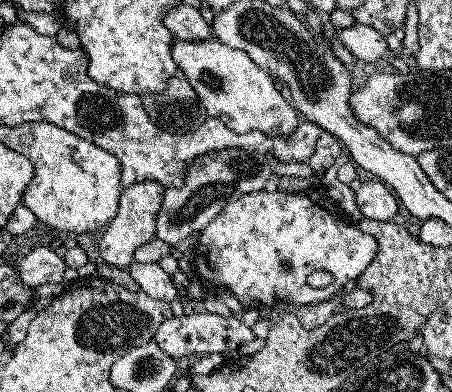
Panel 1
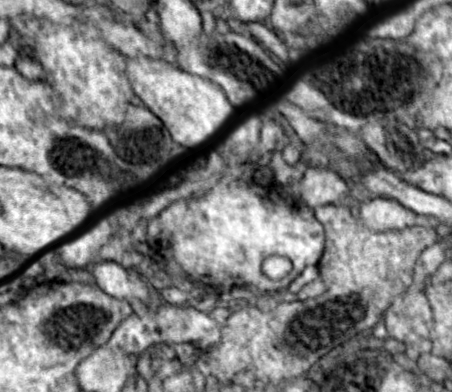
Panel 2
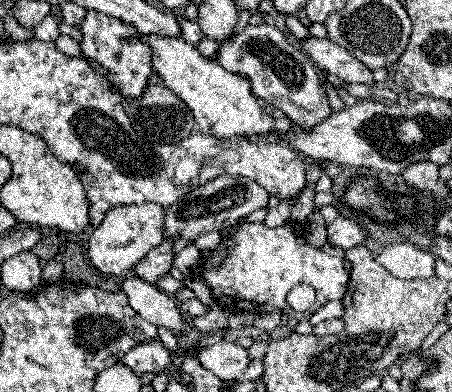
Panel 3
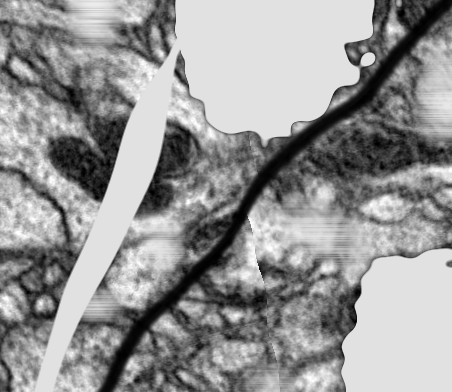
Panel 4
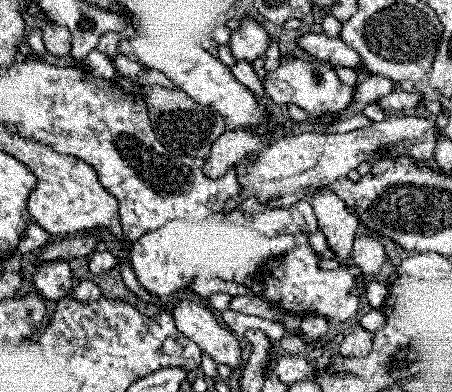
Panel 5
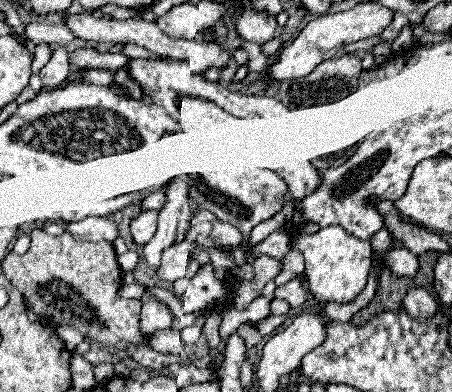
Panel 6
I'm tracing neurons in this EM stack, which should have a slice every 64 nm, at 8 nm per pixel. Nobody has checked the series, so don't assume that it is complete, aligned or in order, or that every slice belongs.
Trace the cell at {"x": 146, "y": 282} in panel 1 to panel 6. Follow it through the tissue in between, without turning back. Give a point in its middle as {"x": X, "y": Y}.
{"x": 282, "y": 355}

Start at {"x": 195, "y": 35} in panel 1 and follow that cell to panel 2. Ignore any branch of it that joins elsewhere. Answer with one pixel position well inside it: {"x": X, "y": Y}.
{"x": 126, "y": 40}

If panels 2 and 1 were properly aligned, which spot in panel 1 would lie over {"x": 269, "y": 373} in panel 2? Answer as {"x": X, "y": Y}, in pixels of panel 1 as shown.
{"x": 305, "y": 385}

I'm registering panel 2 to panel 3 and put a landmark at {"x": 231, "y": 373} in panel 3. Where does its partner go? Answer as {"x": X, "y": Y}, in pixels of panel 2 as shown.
{"x": 213, "y": 344}

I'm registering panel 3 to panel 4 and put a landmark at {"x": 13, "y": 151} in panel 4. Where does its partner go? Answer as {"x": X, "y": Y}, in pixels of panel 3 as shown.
{"x": 38, "y": 117}

